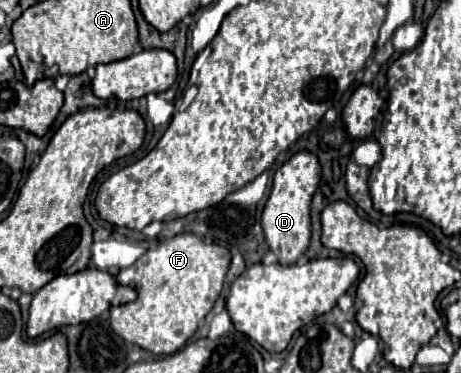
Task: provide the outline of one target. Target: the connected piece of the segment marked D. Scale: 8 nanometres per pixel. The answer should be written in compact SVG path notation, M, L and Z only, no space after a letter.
M306 150L296 152L274 174L272 192L262 212L262 228L266 244L276 252L282 266L296 264L296 260L306 252L310 244L310 202L320 184L320 176L322 170L316 154Z

